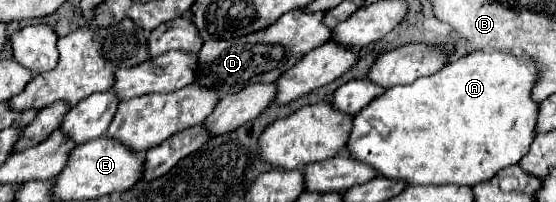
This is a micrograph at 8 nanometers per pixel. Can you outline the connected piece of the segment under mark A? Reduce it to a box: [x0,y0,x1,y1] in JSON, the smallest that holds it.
[347,51,539,185]

